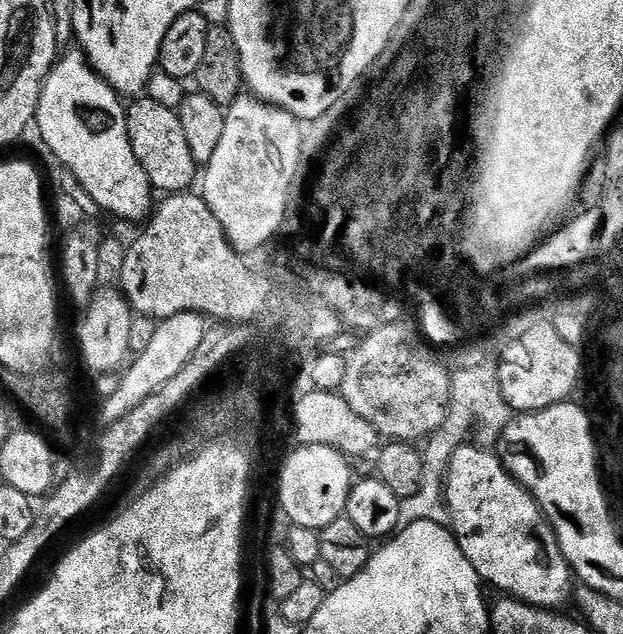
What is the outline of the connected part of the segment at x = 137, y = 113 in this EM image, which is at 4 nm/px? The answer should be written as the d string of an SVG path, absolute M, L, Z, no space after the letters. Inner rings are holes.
M147 98L133 99L127 105L126 115L130 146L134 146L134 154L138 162L142 162L142 170L146 170L153 189L160 194L189 191L192 183L197 183L198 166L194 162L194 154L190 154L179 115L173 109L158 106L158 102Z

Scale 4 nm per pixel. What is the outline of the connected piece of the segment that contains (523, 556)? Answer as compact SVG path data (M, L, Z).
M465 442L452 455L444 482L444 503L448 505L450 531L485 585L493 584L500 594L523 600L536 608L560 610L564 603L569 603L574 588L574 573L560 553L558 538L538 502L505 470L495 451Z

